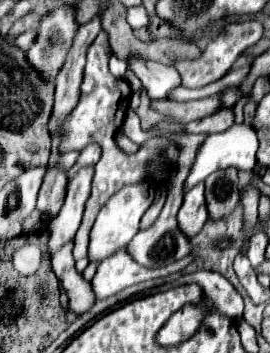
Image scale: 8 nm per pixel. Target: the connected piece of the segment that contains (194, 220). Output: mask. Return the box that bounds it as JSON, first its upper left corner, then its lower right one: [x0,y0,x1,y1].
[178,183,208,239]

